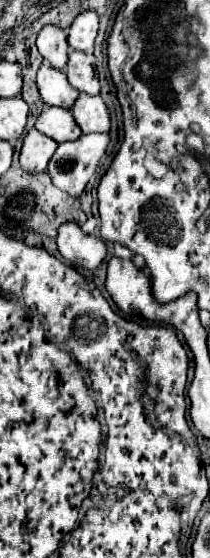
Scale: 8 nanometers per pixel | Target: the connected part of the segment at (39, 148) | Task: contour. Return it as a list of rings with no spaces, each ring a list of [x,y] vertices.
[[[31,129],[23,139],[23,147],[21,147],[21,155],[19,155],[23,171],[27,171],[31,175],[43,173],[49,165],[51,155],[55,153],[55,149],[57,149],[57,143],[51,137],[39,133],[37,129]]]

